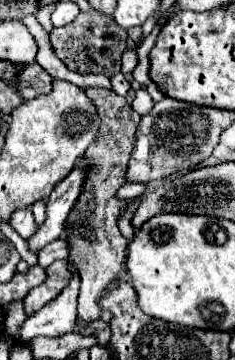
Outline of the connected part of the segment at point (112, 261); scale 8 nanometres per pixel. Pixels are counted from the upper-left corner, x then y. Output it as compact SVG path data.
M85 88L85 94L95 104L97 114L101 118L101 126L95 136L95 142L83 154L83 164L85 164L83 192L77 198L77 204L73 206L73 210L69 212L67 228L65 228L65 238L69 240L69 250L71 250L69 258L81 278L81 292L79 292L79 306L77 306L77 316L81 318L81 322L77 324L75 330L83 328L91 320L99 320L101 310L97 308L97 300L101 298L101 292L123 270L125 248L129 242L121 234L117 224L129 200L121 200L117 196L117 190L129 182L125 178L125 172L133 150L133 142L135 142L135 130L141 120L141 116L127 104L127 100L123 96L117 96L111 90Z

